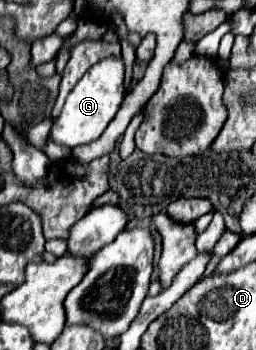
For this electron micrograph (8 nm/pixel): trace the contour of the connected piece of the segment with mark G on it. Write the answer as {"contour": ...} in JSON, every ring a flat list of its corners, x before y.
{"contour":[[104,58,96,62,68,94,60,116,54,120,50,138,62,146,68,144,80,146,100,138,110,120,114,118,114,114,118,112,122,98,124,98,124,62,120,58]]}

